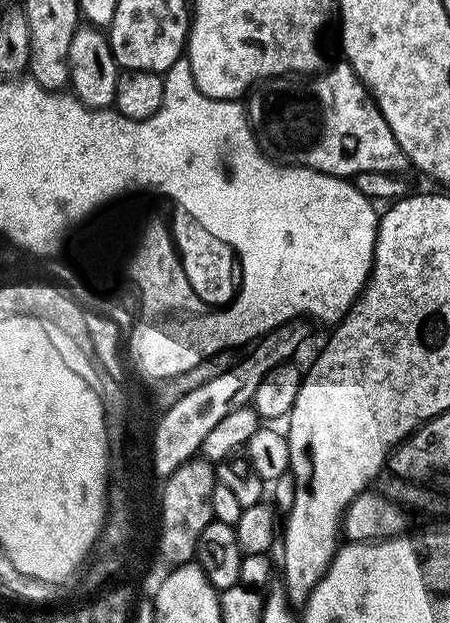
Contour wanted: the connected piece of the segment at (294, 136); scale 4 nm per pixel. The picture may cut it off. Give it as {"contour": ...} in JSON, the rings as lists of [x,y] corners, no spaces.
{"contour":[[[345,60],[314,76],[284,76],[260,82],[246,95],[247,120],[268,158],[351,180],[361,172],[398,175],[409,163],[397,136],[385,124],[366,84]]]}

